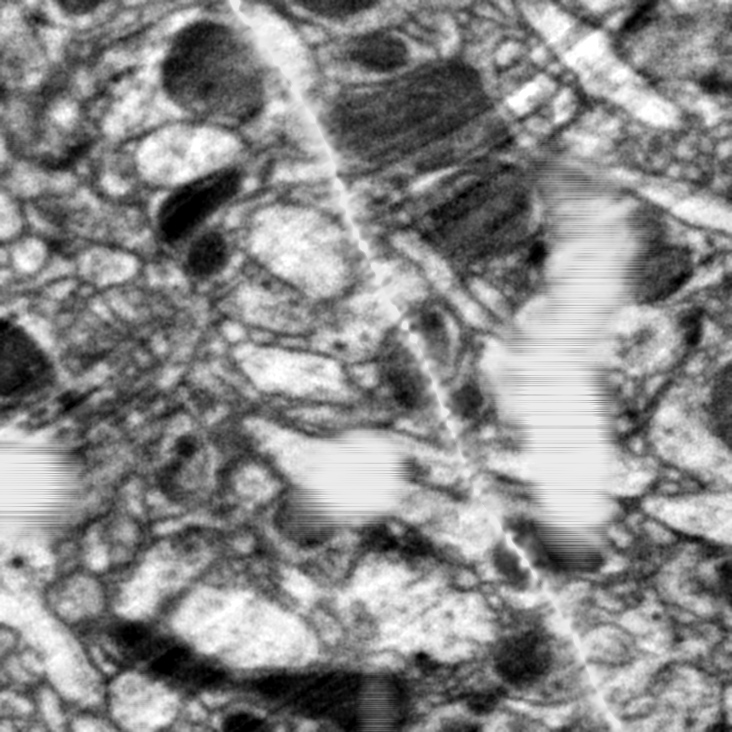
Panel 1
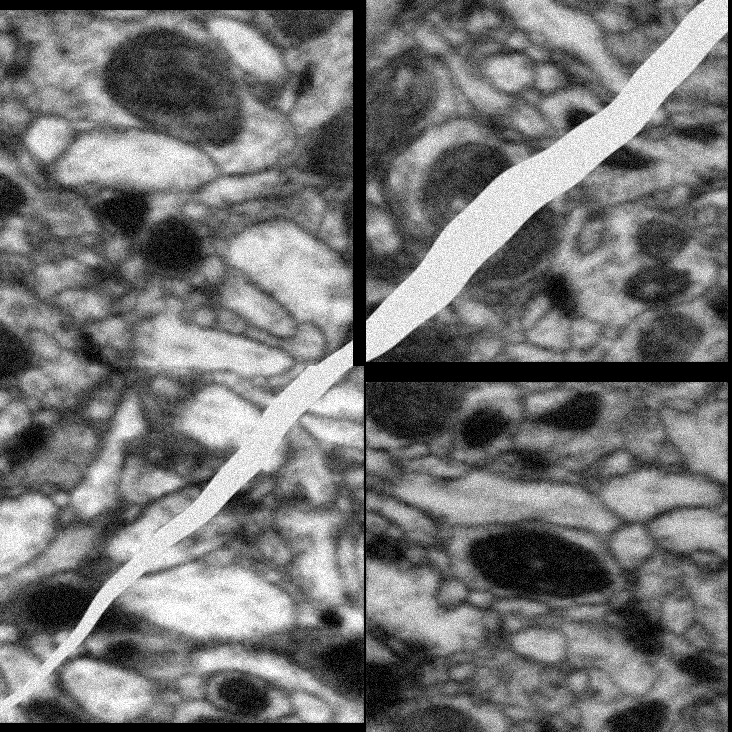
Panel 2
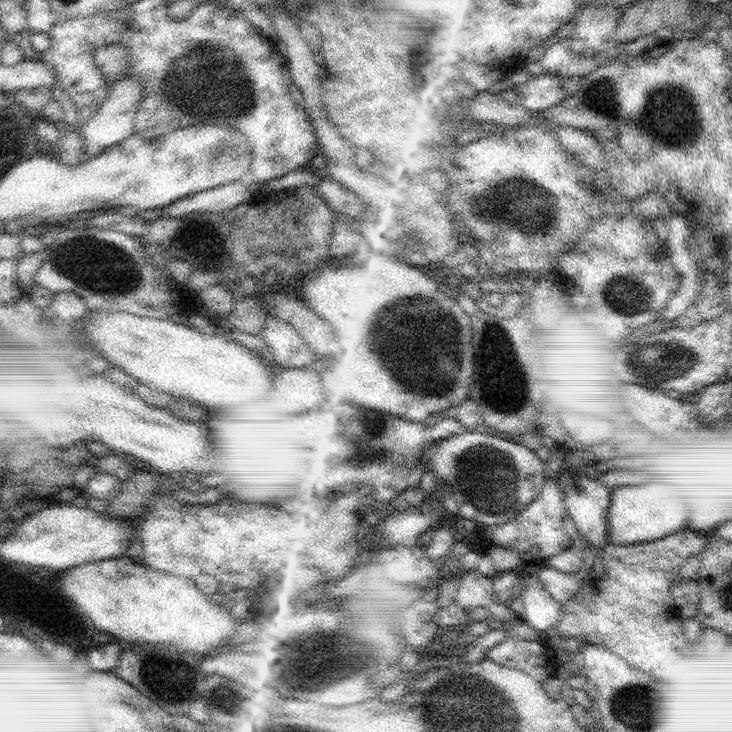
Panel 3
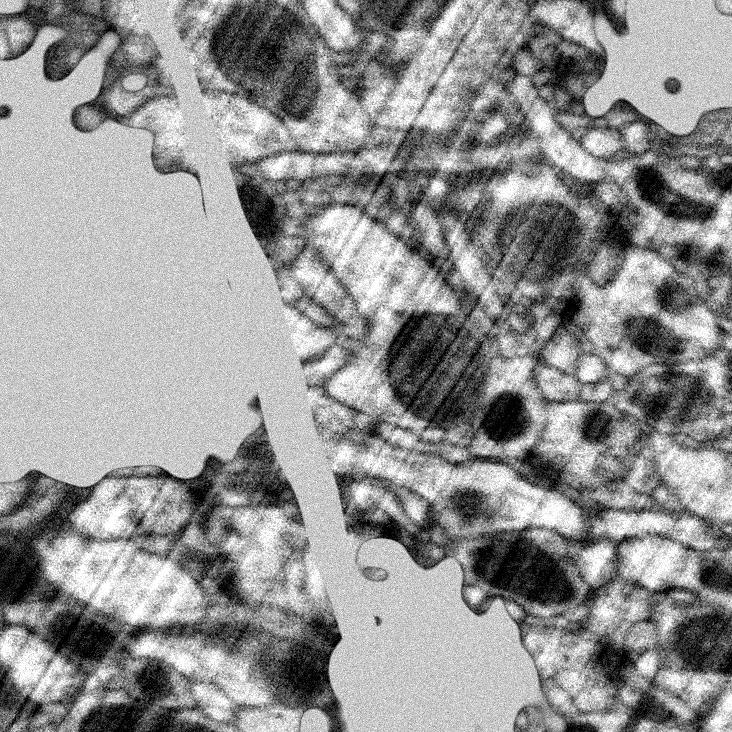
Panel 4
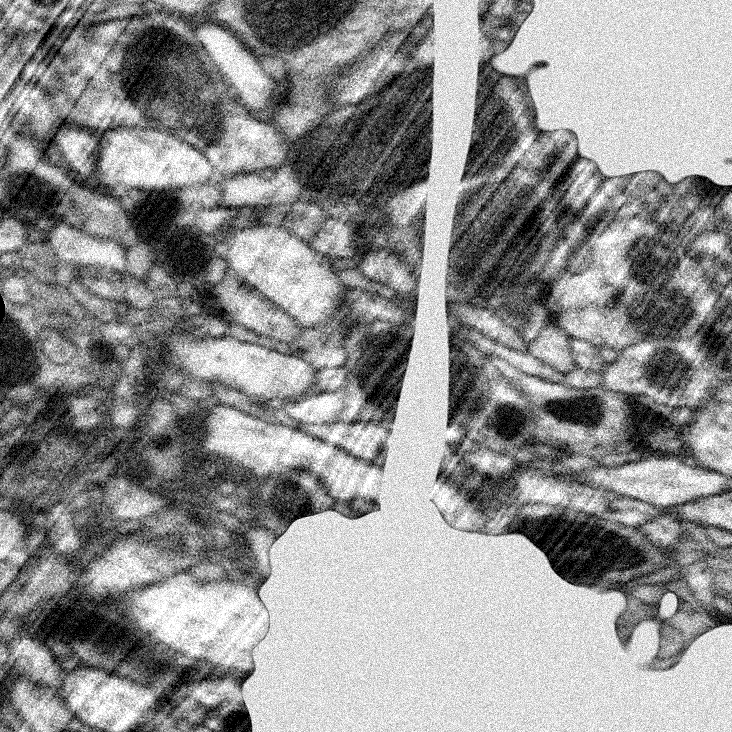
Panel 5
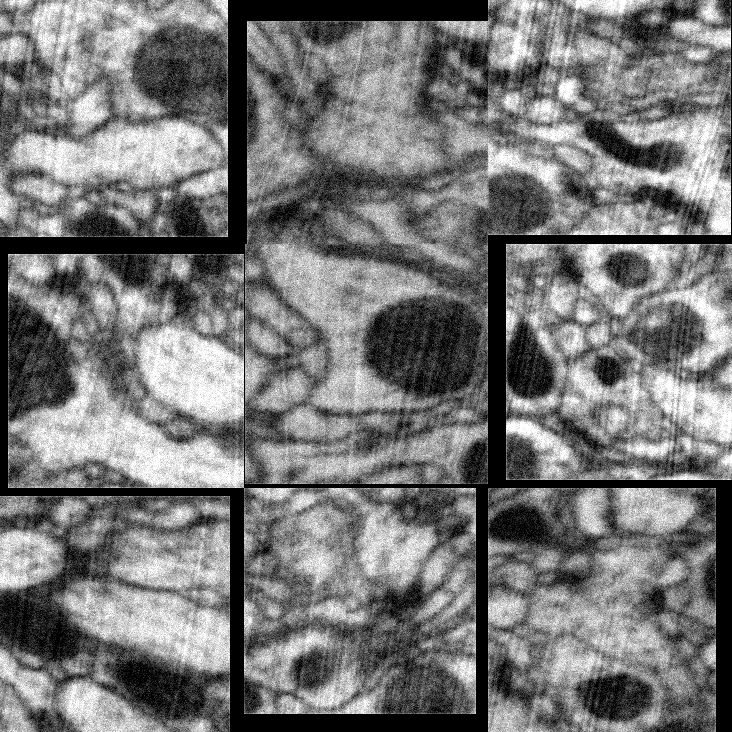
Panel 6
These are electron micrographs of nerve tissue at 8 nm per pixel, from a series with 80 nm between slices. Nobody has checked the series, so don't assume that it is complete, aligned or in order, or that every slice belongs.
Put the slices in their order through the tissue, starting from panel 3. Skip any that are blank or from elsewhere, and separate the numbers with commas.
3, 6, 4, 2, 5, 1

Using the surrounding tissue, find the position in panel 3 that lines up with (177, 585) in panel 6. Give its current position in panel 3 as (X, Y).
(187, 570)

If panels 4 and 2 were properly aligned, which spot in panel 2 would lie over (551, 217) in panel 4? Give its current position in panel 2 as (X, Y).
(484, 164)

